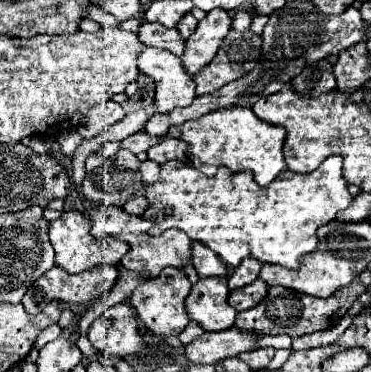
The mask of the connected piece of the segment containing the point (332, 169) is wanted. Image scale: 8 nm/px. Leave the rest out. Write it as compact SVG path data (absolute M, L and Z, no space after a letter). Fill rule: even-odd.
M338 154L328 156L308 174L282 170L266 188L254 182L252 172L232 174L226 166L218 166L214 176L206 176L186 162L170 160L162 164L160 174L160 182L146 188L150 206L144 218L156 222L148 232L162 234L162 230L178 228L192 240L206 244L230 266L238 266L244 258L256 258L292 270L298 268L300 258L314 252L318 244L316 230L334 220L336 212L354 200L342 176L342 156Z

